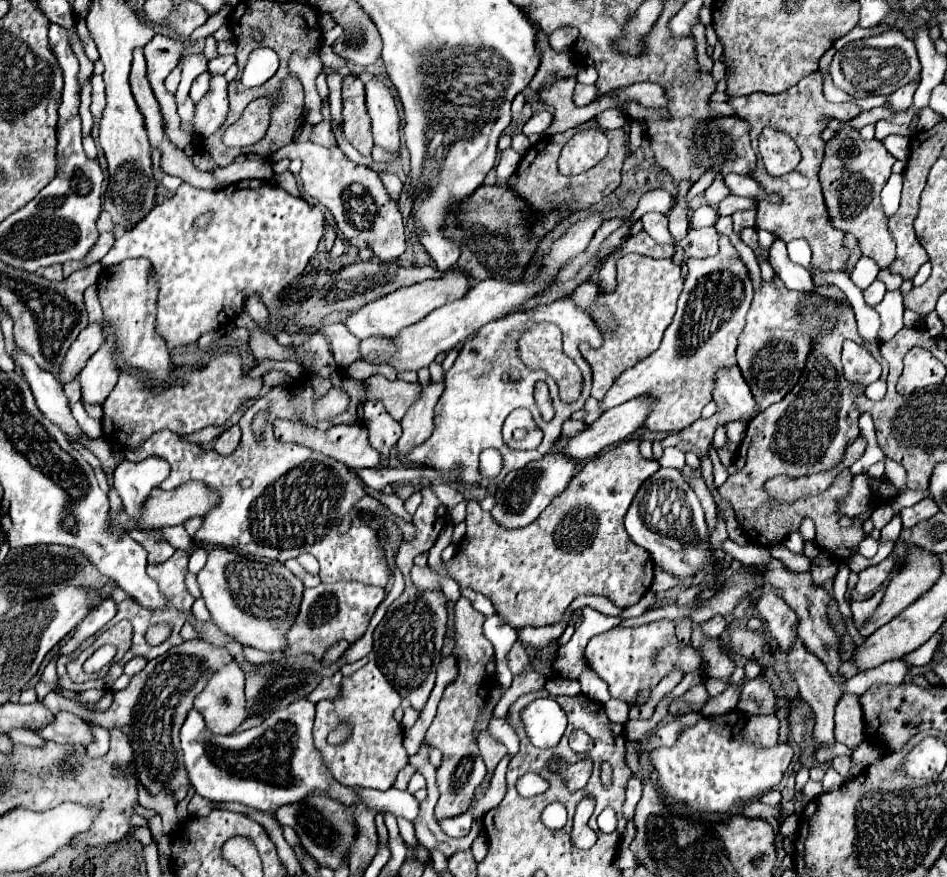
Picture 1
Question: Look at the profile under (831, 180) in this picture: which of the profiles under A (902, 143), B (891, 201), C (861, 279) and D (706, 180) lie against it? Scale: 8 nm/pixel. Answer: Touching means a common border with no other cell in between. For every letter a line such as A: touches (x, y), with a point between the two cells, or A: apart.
A: touches (888, 151)
B: touches (881, 199)
C: touches (873, 259)
D: apart

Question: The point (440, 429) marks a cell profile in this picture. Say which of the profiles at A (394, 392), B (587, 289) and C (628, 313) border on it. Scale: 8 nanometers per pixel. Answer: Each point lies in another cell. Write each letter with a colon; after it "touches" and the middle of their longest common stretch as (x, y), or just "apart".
A: apart
B: touches (577, 306)
C: touches (587, 361)

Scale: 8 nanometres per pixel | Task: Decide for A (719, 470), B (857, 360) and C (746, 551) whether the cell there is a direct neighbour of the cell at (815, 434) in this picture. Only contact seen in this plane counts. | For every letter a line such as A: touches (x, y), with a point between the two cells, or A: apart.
A: touches (724, 482)
B: touches (841, 360)
C: touches (758, 544)

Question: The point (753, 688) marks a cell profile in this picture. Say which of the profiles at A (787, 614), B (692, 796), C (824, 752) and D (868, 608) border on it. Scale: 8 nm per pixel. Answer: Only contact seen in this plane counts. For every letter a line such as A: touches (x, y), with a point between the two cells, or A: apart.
A: apart
B: touches (740, 711)
C: apart
D: apart

